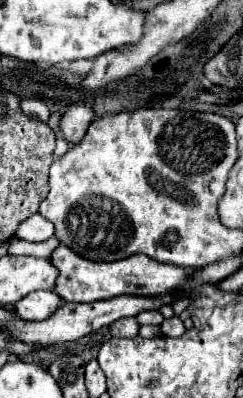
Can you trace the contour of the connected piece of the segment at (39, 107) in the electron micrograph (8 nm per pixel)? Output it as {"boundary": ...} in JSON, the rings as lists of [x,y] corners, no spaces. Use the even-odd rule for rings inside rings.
{"boundary":[[[24,99],[20,103],[20,109],[22,109],[24,115],[34,117],[34,119],[40,119],[40,121],[48,121],[48,117],[50,117],[48,107],[42,101],[38,101],[38,99]]]}

